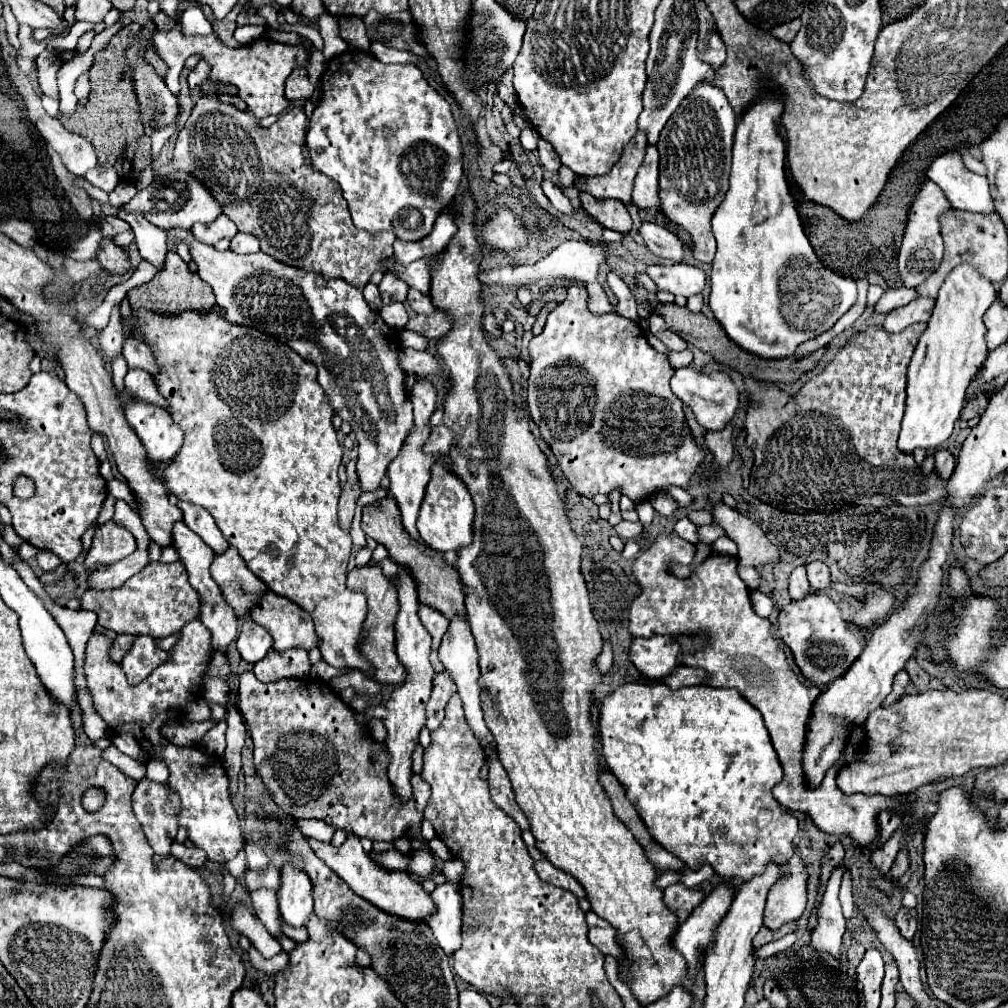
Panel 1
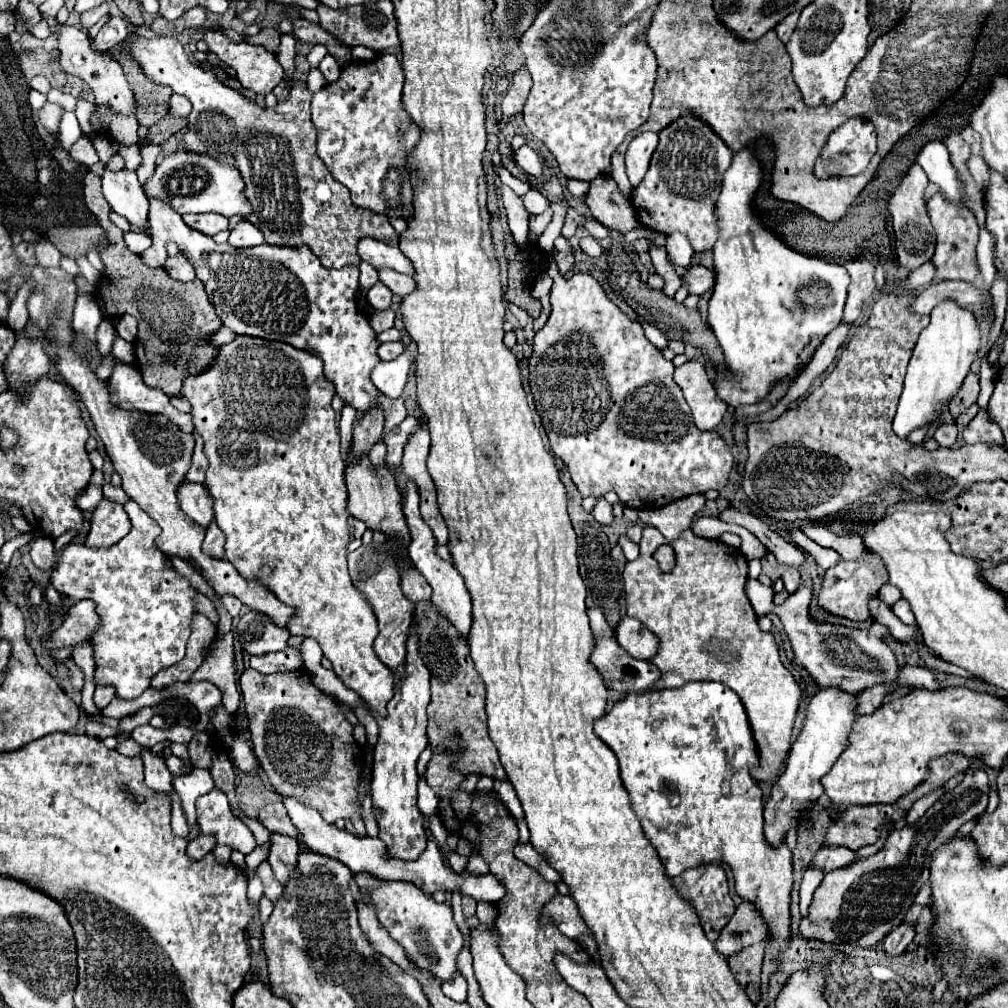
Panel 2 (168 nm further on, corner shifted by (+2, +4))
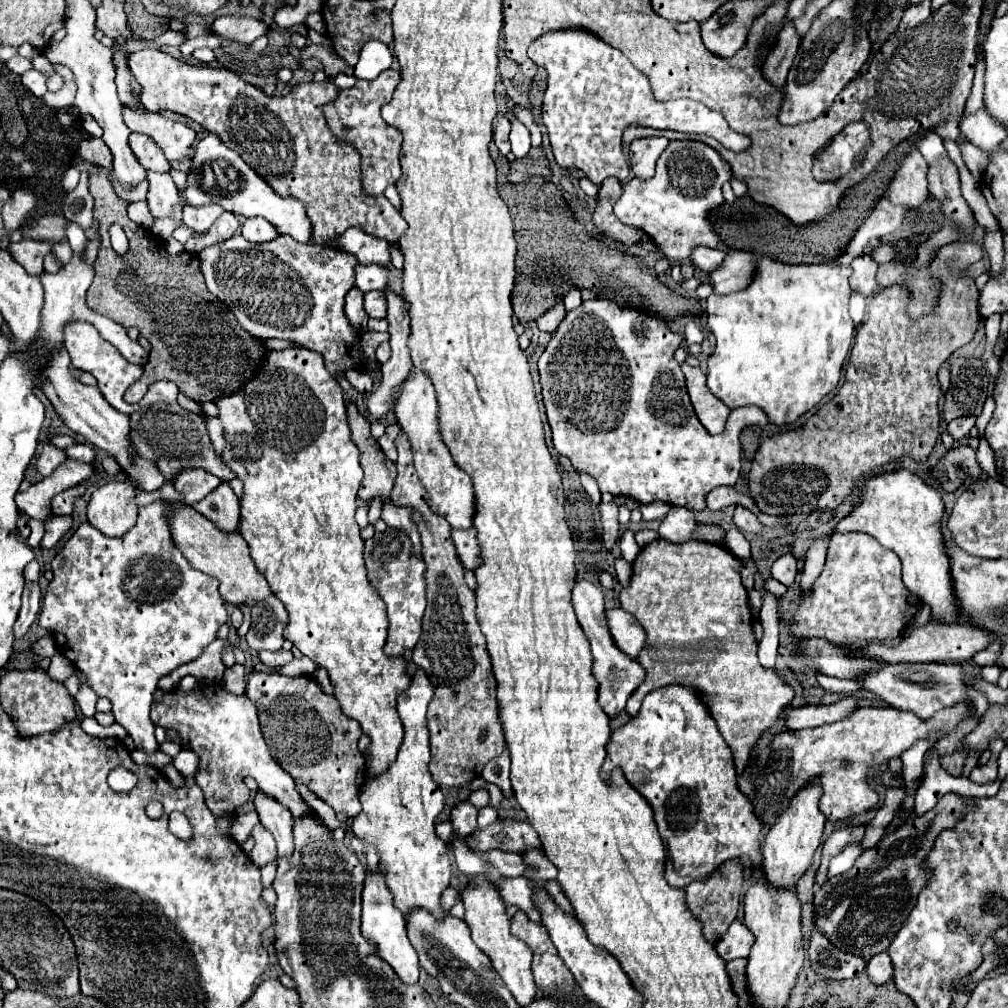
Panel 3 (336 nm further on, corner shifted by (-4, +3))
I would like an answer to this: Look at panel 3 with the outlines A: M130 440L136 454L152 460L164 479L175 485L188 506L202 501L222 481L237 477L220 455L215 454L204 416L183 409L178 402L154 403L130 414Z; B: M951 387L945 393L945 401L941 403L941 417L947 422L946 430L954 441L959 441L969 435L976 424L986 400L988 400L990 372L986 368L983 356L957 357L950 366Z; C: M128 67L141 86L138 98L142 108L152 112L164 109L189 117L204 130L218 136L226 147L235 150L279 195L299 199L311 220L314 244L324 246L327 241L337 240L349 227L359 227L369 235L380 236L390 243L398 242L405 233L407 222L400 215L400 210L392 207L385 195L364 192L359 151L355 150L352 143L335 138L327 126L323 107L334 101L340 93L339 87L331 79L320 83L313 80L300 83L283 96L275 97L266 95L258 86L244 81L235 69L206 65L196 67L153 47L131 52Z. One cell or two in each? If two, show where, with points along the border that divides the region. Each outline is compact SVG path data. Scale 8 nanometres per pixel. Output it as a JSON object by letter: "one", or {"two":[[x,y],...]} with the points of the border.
{"A":{"two":[[221,481],[209,470],[202,467],[184,466],[174,476],[171,483]]},"B":{"two":[[976,417],[974,415],[958,416],[947,424]]},"C":"one"}

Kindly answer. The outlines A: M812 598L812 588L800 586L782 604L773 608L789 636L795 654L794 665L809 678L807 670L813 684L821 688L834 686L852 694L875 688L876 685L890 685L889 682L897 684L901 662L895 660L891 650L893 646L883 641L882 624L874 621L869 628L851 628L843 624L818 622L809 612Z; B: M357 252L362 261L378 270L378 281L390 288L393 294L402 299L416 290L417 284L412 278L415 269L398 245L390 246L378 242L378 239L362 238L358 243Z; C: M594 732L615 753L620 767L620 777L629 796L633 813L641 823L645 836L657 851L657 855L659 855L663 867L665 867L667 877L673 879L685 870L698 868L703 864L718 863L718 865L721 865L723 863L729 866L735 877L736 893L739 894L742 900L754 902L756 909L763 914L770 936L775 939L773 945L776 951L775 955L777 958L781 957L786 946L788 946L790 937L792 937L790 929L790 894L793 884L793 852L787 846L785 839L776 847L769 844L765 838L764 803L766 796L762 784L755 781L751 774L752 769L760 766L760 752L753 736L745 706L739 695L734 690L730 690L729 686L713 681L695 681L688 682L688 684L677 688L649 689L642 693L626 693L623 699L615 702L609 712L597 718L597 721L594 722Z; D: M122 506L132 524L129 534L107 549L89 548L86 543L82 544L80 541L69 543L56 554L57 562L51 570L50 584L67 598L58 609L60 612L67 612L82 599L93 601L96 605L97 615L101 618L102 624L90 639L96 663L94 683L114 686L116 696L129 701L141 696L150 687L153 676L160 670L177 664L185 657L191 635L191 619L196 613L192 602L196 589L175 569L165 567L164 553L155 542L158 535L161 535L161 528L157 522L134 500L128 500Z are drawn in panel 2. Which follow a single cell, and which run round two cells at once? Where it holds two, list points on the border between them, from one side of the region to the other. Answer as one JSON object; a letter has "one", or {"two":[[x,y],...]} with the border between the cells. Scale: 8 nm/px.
{"A":"one","B":{"two":[[378,270],[381,267],[390,267],[412,276]]},"C":"one","D":"one"}

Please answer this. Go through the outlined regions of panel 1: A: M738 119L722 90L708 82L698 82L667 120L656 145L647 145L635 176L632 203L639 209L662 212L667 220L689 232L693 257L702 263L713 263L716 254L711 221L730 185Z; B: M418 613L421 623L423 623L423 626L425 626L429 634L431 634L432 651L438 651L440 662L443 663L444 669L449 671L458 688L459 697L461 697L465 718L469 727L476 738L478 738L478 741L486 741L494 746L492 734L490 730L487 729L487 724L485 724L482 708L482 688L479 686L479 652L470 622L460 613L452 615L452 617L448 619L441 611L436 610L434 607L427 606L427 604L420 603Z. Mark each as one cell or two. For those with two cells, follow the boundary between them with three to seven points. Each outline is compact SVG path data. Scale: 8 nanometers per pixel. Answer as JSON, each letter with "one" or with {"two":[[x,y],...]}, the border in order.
{"A":{"two":[[656,144],[659,156],[657,197],[660,210]]},"B":{"two":[[450,619],[438,645],[438,650]]}}

